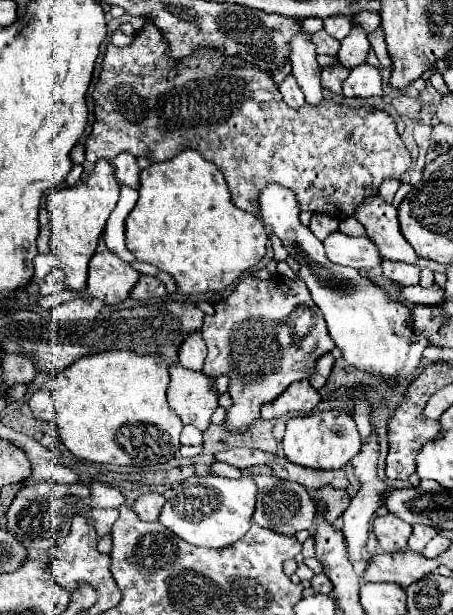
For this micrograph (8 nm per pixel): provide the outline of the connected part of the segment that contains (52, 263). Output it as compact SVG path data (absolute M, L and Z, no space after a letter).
M52 252L34 256L34 278L36 278L36 282L40 282L44 278L44 274L48 274L52 268L56 268L56 256L52 256Z

